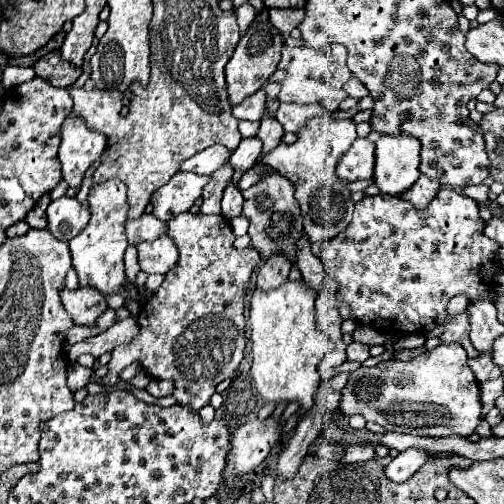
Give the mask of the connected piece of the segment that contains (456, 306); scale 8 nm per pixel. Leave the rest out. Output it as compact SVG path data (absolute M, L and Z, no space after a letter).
M456 295L454 299L450 299L450 303L448 303L448 315L450 315L450 317L454 317L454 315L462 313L462 311L466 309L468 301L470 301L470 299L468 299L466 295Z

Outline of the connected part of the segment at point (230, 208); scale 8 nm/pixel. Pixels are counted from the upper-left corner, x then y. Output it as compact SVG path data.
M235 170L230 184L224 190L221 201L222 215L224 217L234 218L242 212L243 195L235 185L242 175L242 171Z

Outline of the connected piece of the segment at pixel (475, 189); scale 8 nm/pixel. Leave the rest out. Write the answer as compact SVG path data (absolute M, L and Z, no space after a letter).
M483 184L468 186L463 189L463 194L466 197L474 199L478 203L485 203L488 201L489 187Z

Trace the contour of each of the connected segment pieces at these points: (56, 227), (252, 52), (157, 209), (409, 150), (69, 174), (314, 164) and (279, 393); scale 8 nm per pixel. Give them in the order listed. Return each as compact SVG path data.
M60 197L48 205L48 231L60 239L70 241L90 221L90 211L76 197Z
M254 21L254 25L250 25L246 35L242 35L240 43L236 45L236 51L234 51L232 59L226 65L228 99L230 99L232 107L236 107L246 97L256 93L268 81L268 77L276 71L276 65L280 61L282 45L284 45L282 43L282 35L276 31L276 27L270 25L270 21L260 21L260 23Z
M178 171L166 185L162 185L154 195L154 215L158 219L168 221L170 217L176 217L178 213L188 211L198 197L202 197L204 185L210 181L212 175L200 177L198 173L190 171Z
M408 135L386 137L376 141L374 183L384 195L398 197L420 177L420 141Z
M66 117L58 159L62 163L62 177L72 189L80 189L84 173L102 155L104 147L106 137L102 133L90 131L82 119Z
M320 115L308 121L308 125L298 131L298 141L292 145L278 145L274 151L262 155L262 161L274 167L280 175L288 177L296 185L296 199L304 215L304 231L310 241L330 241L346 229L352 219L354 203L344 183L336 175L338 161L342 161L346 149L356 139L356 125L352 121L334 121L328 115Z
M288 281L280 289L254 291L250 301L250 341L252 341L252 369L250 375L260 397L268 403L296 403L298 419L304 419L314 409L314 397L320 389L318 363L332 349L330 339L316 323L316 293L302 281Z

